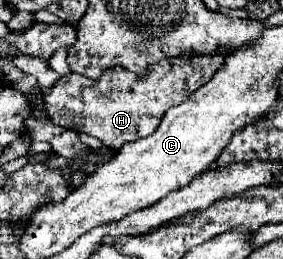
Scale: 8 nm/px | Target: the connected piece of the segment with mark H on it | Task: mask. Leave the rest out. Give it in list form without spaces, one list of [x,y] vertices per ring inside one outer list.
[[[198,56],[190,58],[190,62],[182,62],[182,58],[170,58],[160,62],[158,66],[150,66],[150,74],[146,78],[138,78],[122,68],[110,68],[106,74],[94,82],[80,74],[68,74],[60,78],[50,90],[44,92],[46,112],[56,126],[86,132],[104,142],[110,150],[118,150],[122,144],[144,138],[156,130],[162,114],[182,104],[196,88],[198,74],[204,74],[198,60],[224,60],[222,56]]]

